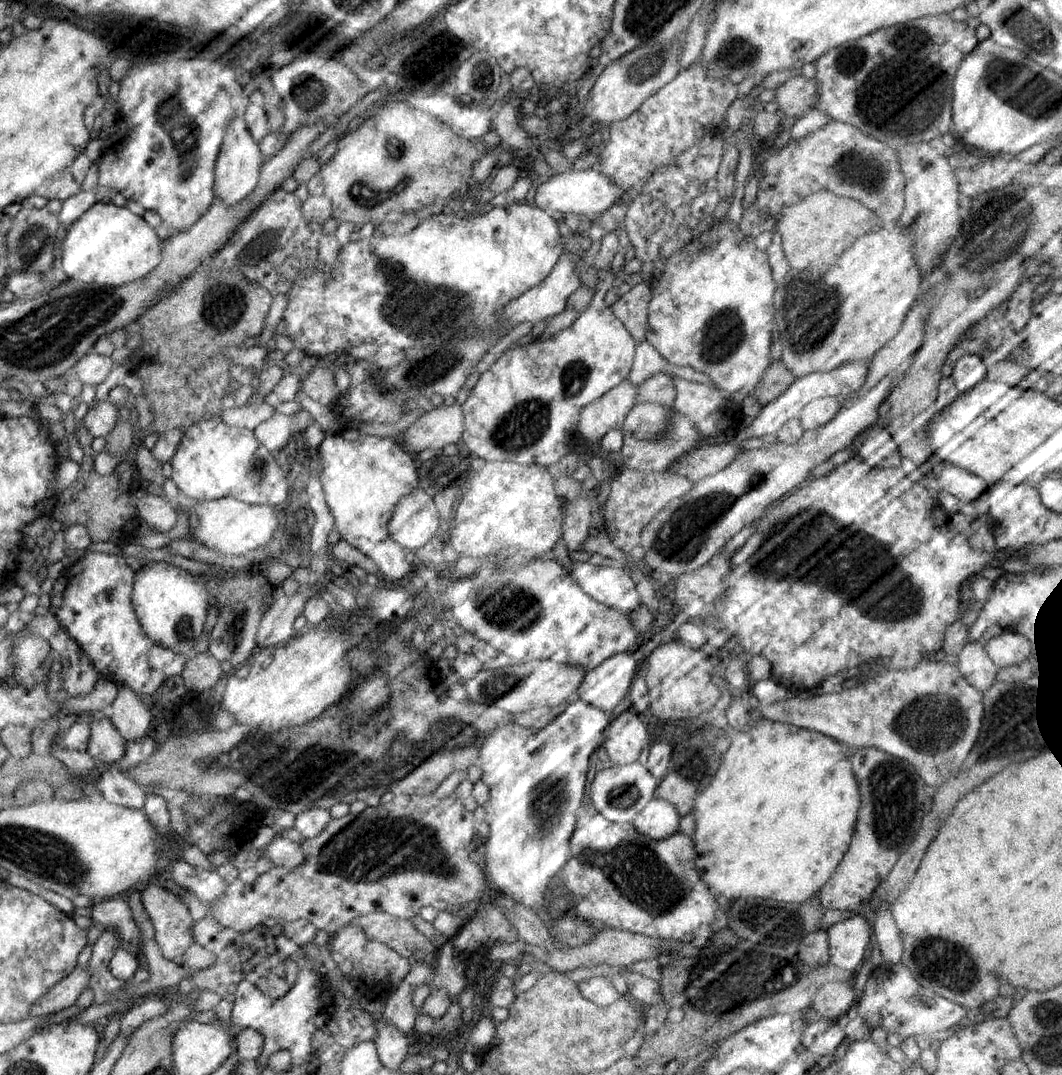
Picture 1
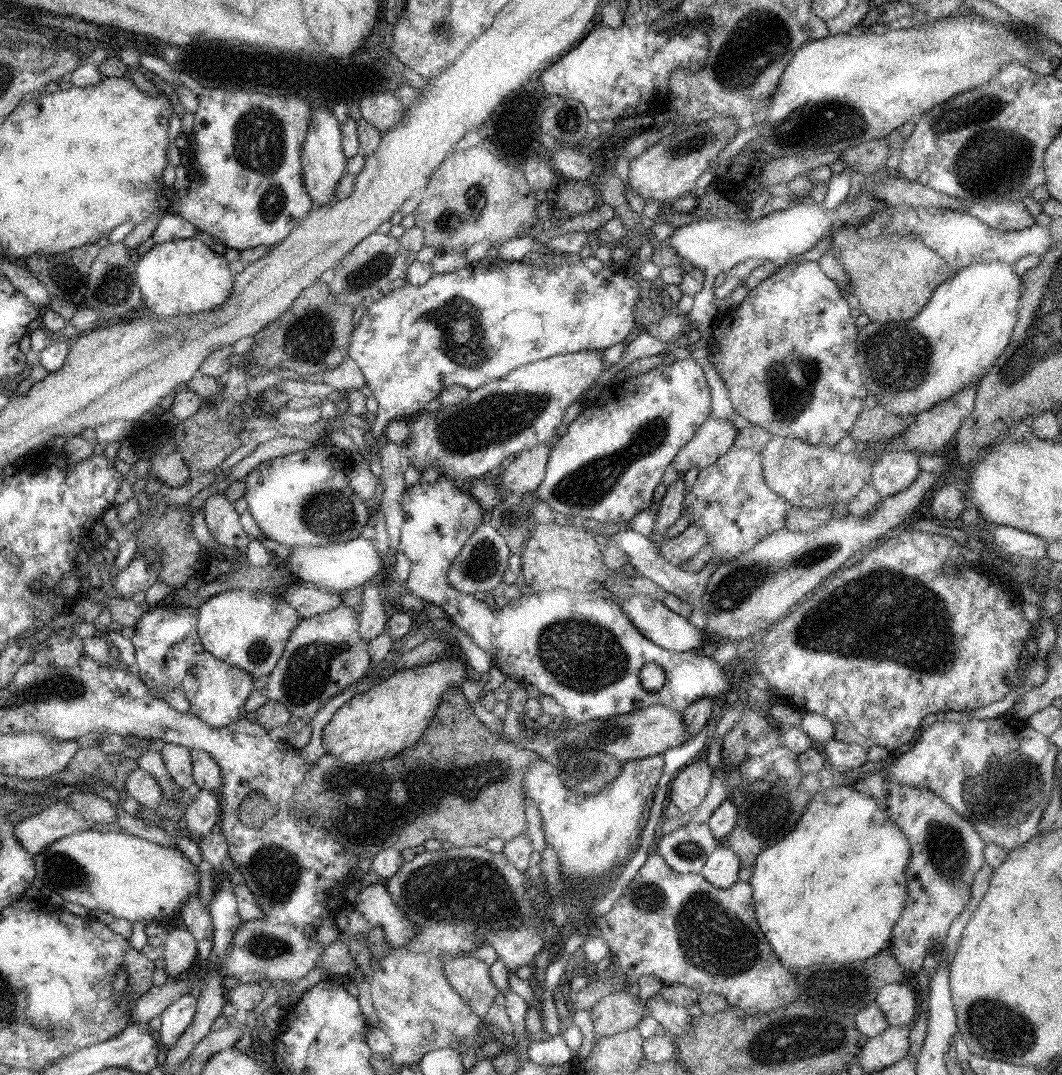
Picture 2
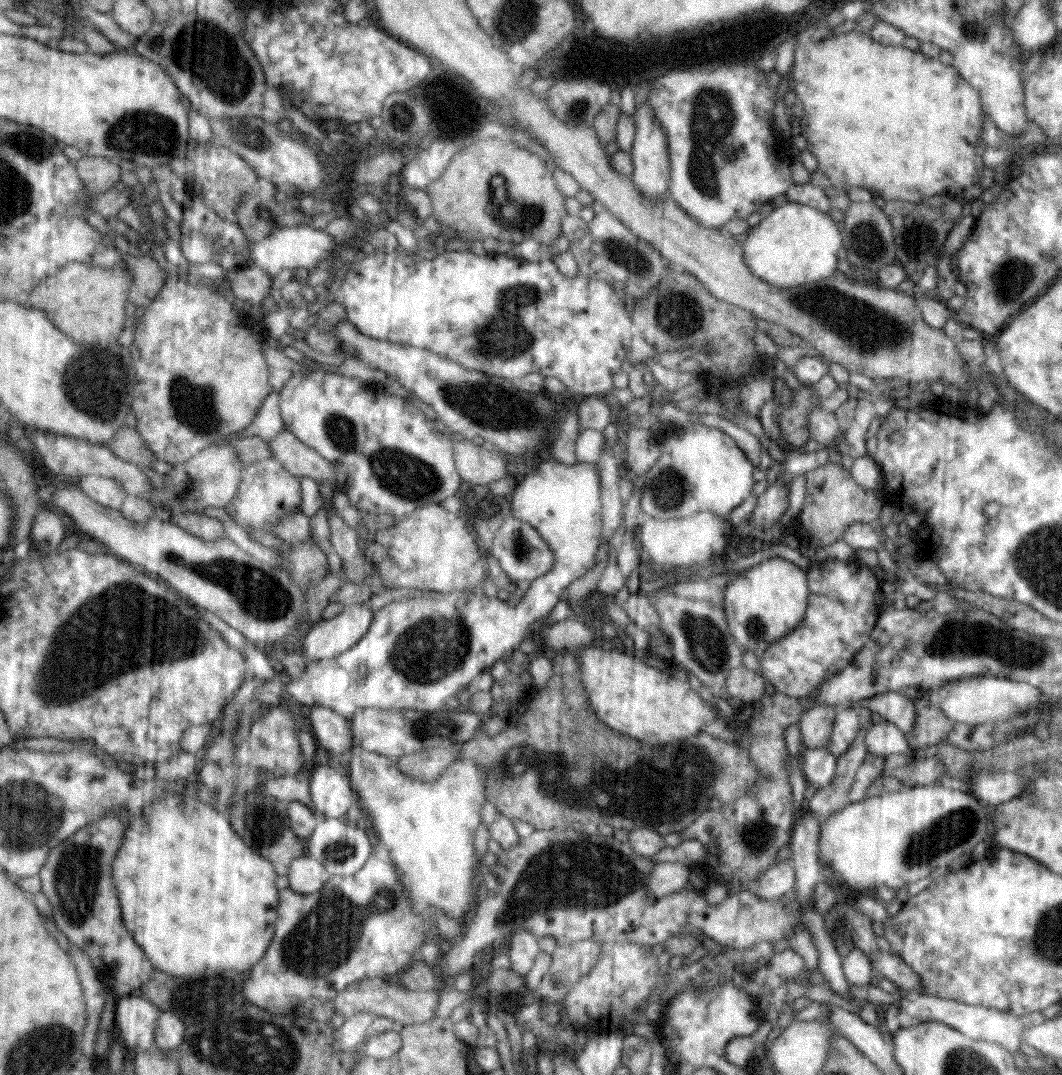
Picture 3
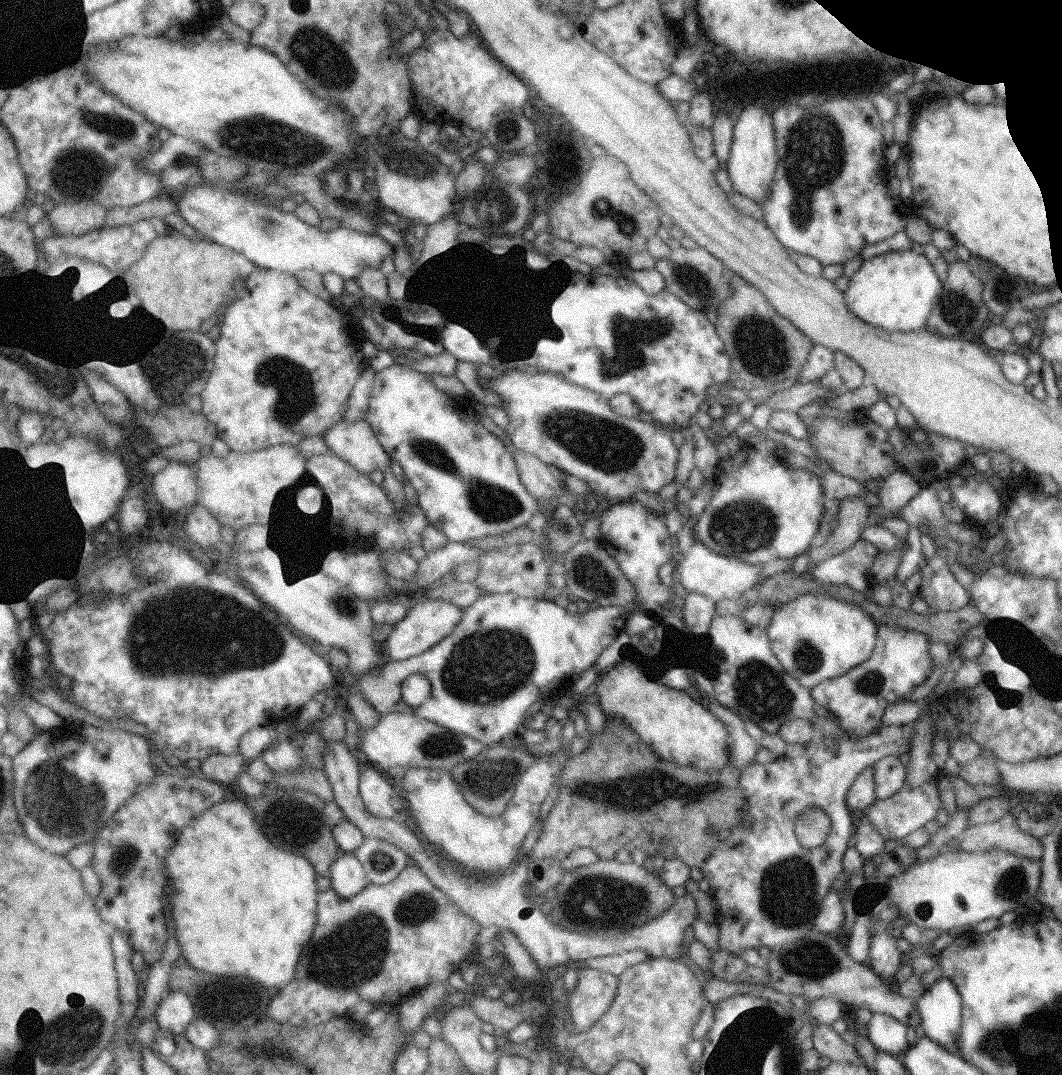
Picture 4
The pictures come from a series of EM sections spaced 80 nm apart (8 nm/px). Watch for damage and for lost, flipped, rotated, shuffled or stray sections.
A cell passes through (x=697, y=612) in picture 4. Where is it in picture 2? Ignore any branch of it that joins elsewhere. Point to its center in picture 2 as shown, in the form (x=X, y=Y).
(x=373, y=620)

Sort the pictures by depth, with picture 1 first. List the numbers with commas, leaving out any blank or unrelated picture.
1, 3, 2, 4

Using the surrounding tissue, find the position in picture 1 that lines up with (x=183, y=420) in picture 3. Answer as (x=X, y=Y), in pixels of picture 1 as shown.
(x=729, y=351)

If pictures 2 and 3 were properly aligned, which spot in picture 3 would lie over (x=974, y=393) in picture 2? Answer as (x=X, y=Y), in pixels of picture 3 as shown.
(x=20, y=418)

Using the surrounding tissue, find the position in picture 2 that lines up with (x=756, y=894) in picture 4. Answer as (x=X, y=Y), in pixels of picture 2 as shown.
(x=310, y=880)

